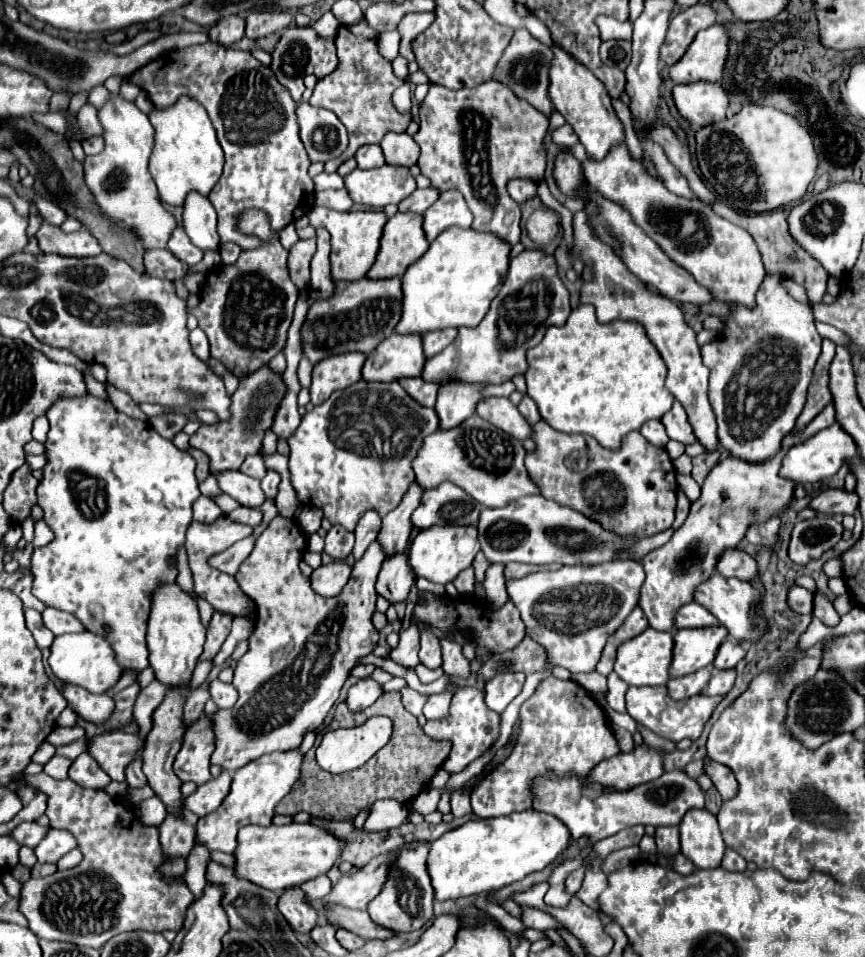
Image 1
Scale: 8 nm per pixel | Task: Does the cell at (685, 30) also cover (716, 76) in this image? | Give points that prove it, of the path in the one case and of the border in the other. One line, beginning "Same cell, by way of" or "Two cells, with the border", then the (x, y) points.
Two cells, with the border (670, 67), (679, 62), (682, 56), (687, 53), (690, 44), (692, 44), (700, 30), (705, 30), (712, 26), (712, 24), (717, 23)

